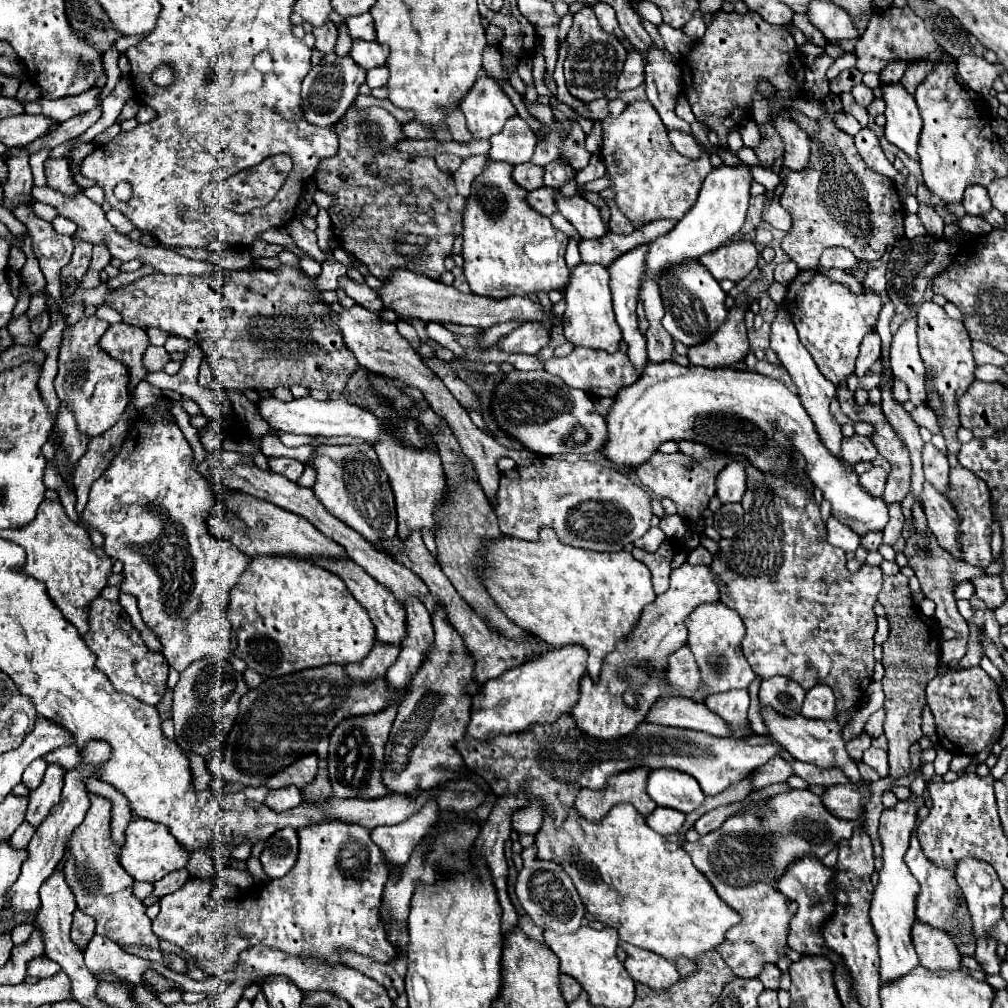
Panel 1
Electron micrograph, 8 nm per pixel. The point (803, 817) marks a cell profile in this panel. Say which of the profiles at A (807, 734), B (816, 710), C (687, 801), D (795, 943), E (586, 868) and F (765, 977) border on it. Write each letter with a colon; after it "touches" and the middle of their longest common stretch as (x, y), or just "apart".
A: apart
B: apart
C: apart
D: touches (784, 873)
E: touches (716, 894)
F: touches (763, 968)

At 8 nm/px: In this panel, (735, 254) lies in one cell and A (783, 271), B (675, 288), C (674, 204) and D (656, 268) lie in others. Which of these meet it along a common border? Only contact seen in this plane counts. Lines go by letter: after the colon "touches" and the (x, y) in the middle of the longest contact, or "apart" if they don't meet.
A: apart
B: touches (708, 270)
C: apart
D: touches (717, 248)

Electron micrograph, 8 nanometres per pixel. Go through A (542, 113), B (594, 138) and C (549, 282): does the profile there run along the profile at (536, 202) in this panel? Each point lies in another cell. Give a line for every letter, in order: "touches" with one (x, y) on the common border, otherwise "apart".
A: apart
B: apart
C: touches (534, 208)

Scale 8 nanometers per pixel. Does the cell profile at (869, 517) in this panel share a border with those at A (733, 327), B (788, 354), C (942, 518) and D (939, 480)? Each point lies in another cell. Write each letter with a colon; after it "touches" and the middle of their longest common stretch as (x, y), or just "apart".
A: touches (710, 367)
B: touches (815, 429)
C: apart
D: apart

